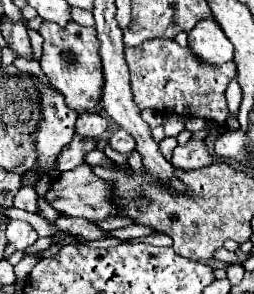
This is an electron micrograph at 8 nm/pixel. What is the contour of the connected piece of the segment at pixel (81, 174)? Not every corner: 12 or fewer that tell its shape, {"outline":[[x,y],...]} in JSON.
{"outline":[[82,163],[44,199],[62,215],[100,221],[118,213],[112,185]]}

